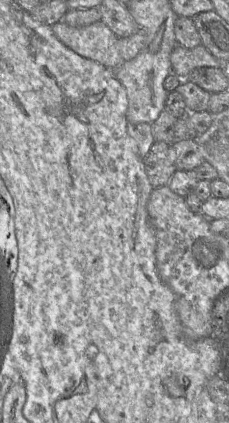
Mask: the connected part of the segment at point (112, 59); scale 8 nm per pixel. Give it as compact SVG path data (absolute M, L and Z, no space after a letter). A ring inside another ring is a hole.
M62 21L51 28L54 35L79 56L96 61L108 69L116 69L123 62L117 48L118 37L102 21L82 27L70 26Z

